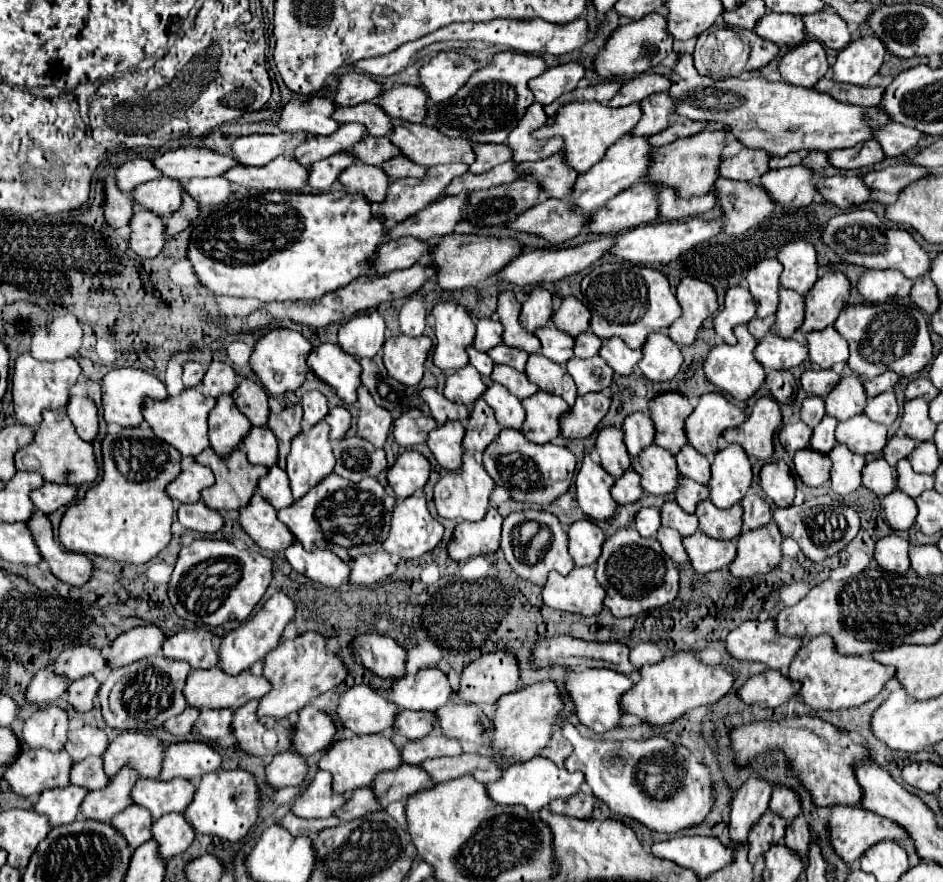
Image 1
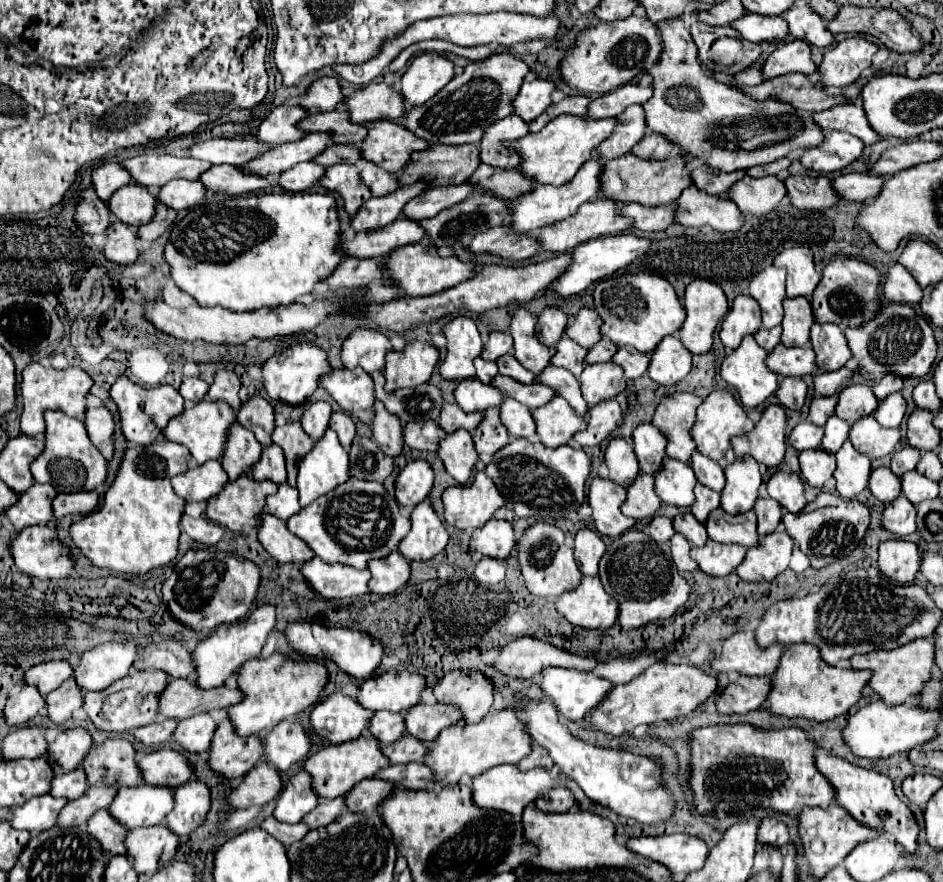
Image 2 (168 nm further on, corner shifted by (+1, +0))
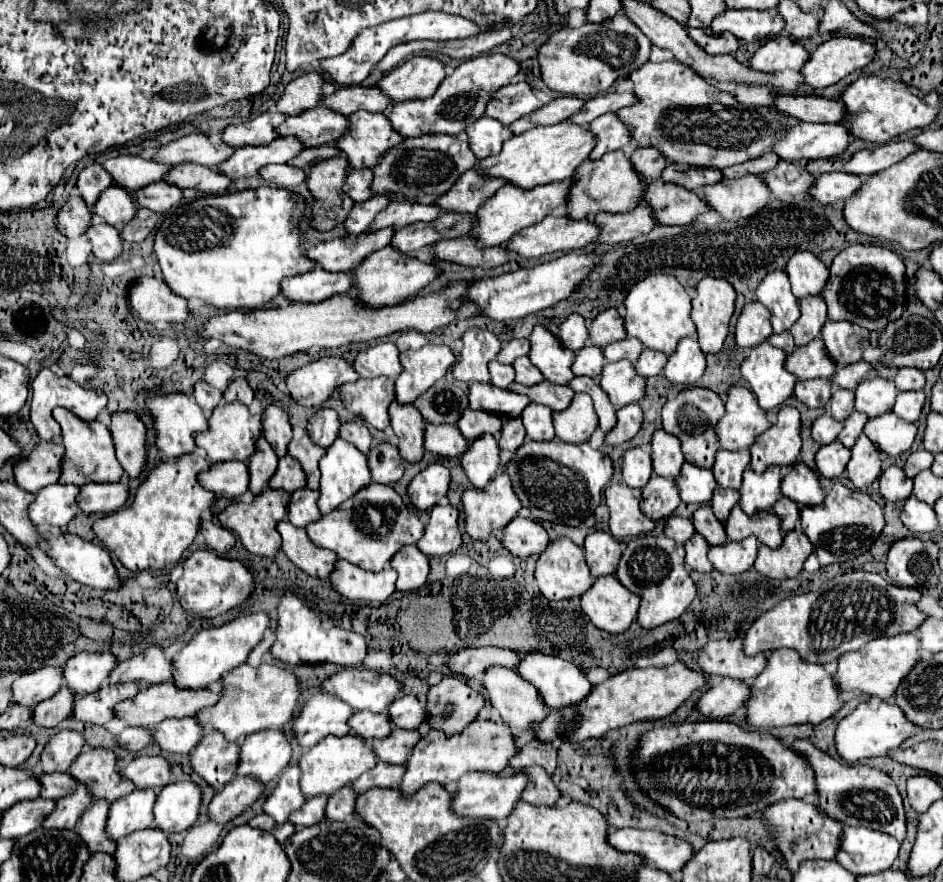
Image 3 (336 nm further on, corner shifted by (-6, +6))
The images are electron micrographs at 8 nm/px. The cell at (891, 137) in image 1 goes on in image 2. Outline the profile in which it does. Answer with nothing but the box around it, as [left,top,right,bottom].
[813,103,881,145]

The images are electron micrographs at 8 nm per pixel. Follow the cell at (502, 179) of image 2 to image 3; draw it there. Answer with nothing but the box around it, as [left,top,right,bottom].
[436,169,502,213]

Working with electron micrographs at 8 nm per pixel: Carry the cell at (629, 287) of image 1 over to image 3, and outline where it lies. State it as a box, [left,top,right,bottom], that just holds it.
[626,275,696,355]

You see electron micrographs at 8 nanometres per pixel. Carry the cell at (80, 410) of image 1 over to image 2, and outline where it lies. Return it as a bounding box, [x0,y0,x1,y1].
[83,407,115,459]

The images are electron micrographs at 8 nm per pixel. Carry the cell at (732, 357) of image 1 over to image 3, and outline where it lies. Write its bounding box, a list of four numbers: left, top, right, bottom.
[740,341,798,411]

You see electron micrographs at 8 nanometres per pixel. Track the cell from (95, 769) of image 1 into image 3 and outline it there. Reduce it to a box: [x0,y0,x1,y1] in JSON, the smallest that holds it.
[38,773,76,799]

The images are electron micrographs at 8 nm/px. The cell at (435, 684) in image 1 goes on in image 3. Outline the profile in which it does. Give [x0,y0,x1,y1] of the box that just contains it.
[320,669,402,713]

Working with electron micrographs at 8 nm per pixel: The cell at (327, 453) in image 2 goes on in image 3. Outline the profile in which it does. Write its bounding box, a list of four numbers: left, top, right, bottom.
[318,439,372,515]

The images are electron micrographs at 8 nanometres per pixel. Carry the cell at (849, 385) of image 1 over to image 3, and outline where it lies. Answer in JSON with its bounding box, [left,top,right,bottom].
[856,377,896,417]

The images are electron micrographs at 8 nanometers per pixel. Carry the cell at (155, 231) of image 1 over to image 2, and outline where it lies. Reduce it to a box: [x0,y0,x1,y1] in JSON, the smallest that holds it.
[103,219,139,263]

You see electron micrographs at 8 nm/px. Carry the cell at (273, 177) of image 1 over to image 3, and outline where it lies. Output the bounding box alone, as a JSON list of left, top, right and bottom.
[164,163,232,195]

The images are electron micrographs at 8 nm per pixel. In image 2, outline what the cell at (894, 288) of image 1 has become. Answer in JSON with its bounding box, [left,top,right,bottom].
[883,263,923,305]

